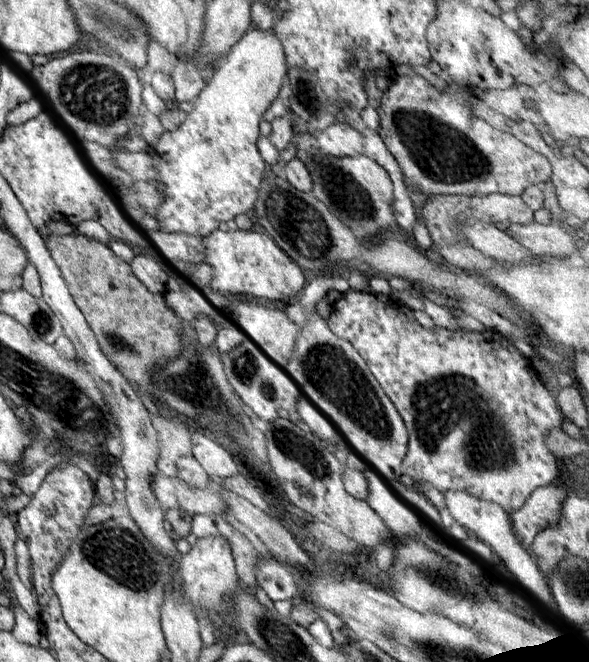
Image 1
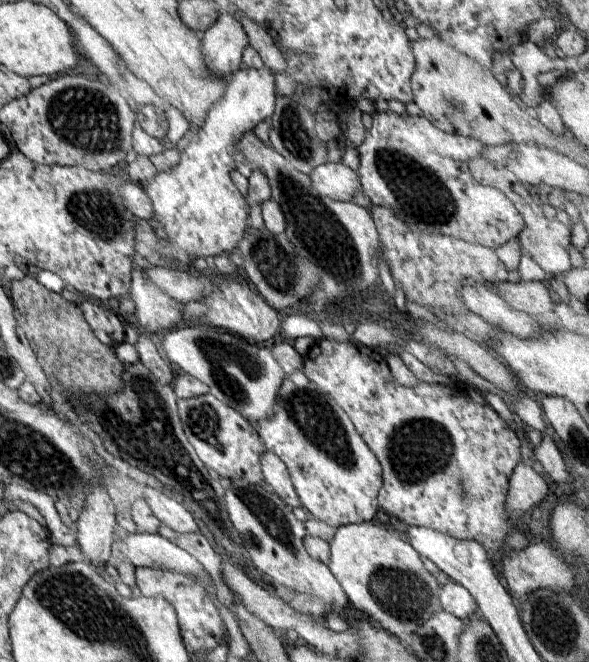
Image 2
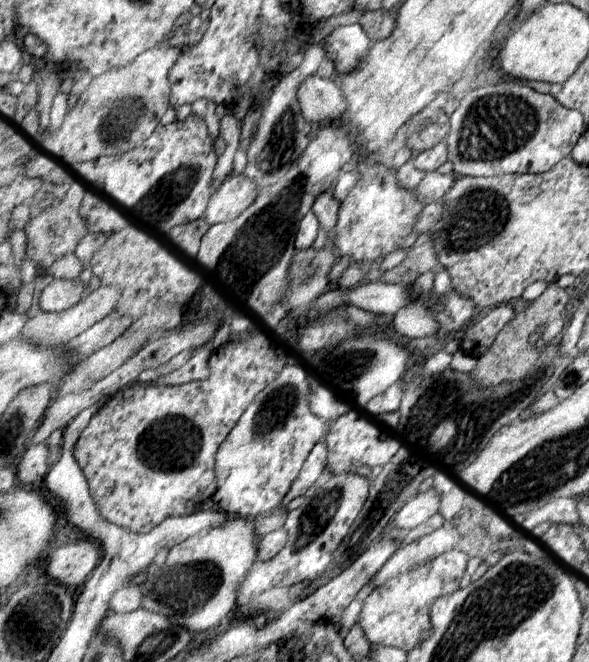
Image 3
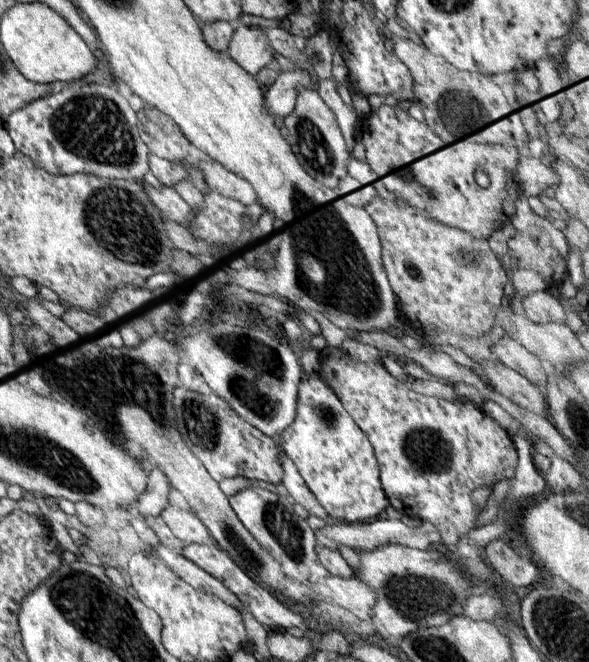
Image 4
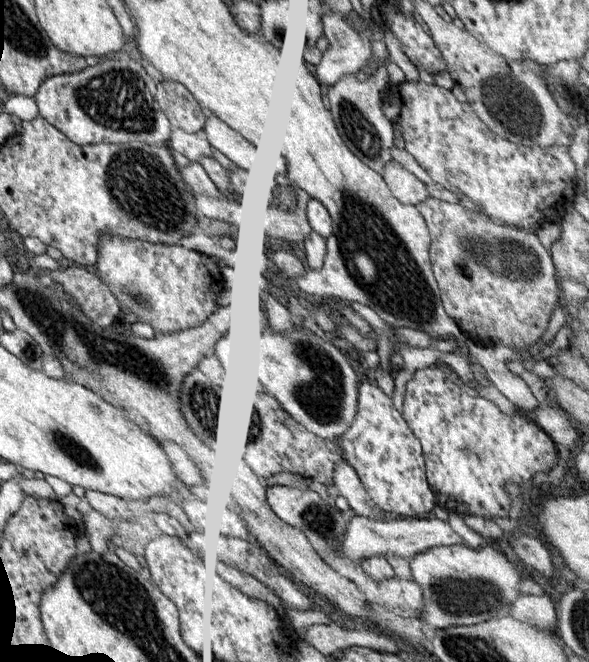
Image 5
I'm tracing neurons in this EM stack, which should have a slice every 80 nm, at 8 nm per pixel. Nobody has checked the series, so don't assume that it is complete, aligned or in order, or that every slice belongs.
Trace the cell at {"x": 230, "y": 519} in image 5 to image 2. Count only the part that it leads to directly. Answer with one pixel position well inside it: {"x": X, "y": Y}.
{"x": 173, "y": 513}

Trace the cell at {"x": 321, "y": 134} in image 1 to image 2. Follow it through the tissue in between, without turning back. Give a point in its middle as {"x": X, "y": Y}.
{"x": 336, "y": 181}

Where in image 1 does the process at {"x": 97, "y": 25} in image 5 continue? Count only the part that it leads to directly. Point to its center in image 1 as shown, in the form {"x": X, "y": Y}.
{"x": 30, "y": 16}

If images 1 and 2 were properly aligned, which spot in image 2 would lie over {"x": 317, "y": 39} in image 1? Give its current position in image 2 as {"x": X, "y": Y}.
{"x": 301, "y": 77}

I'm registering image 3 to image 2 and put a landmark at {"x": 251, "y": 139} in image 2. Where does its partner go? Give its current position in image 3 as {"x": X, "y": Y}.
{"x": 331, "y": 147}

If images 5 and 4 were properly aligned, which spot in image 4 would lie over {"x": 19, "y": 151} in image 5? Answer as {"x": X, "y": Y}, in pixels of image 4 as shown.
{"x": 0, "y": 187}

